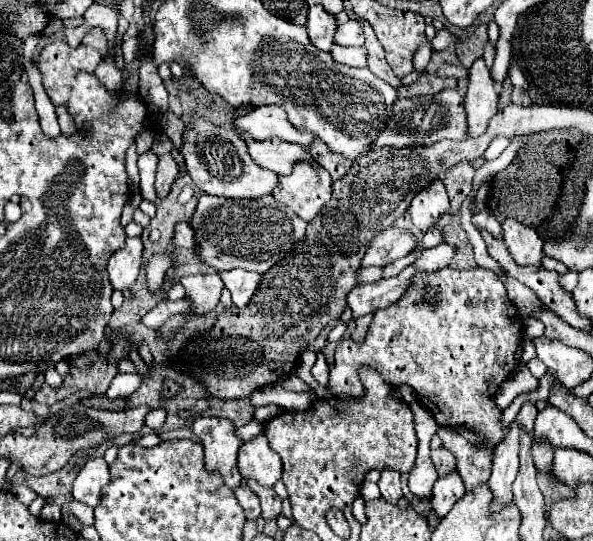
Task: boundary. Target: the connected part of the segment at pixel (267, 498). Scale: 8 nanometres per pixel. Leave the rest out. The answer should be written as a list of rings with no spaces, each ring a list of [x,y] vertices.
[[[256,480],[248,482],[248,488],[260,498],[262,502],[262,518],[264,520],[276,520],[278,514],[282,512],[282,500],[276,496],[276,492],[272,488],[264,488],[260,486]]]

